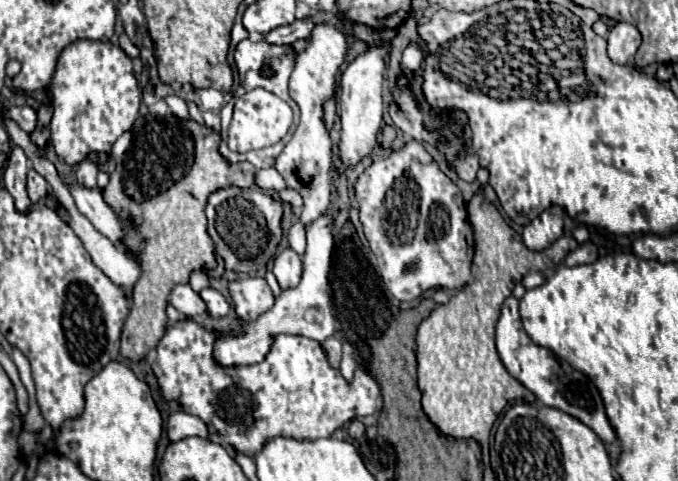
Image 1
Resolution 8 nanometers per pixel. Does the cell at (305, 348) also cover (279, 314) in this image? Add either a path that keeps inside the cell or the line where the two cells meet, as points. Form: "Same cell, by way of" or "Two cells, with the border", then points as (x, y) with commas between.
Two cells, with the border (220, 368), (239, 368), (239, 366), (262, 363), (270, 352), (274, 341), (279, 337), (279, 334), (309, 337), (310, 339), (322, 342)

